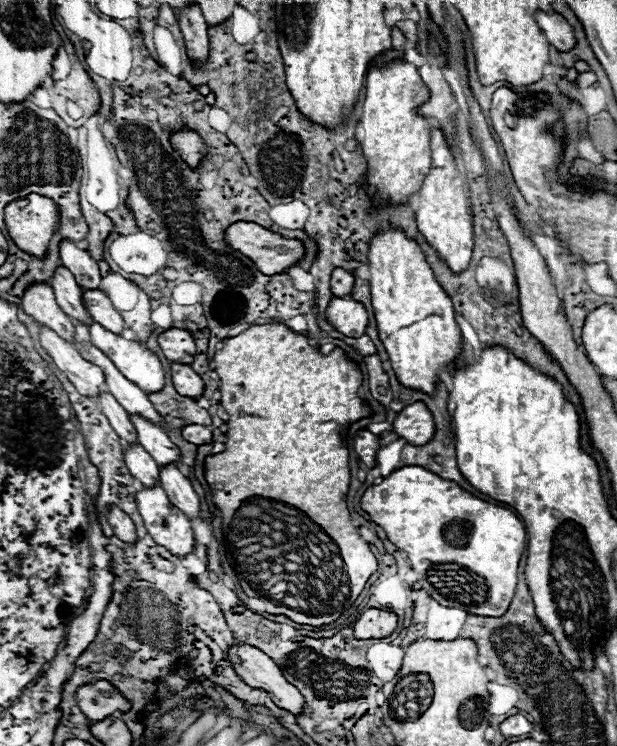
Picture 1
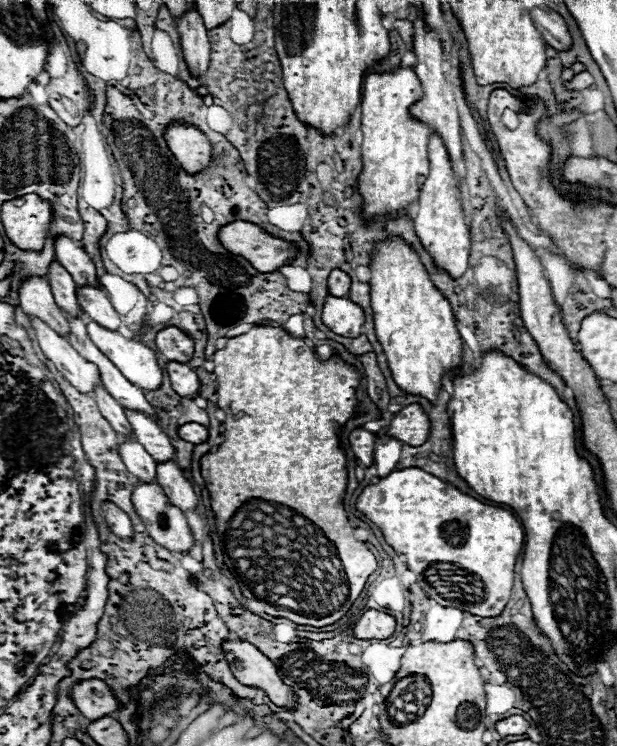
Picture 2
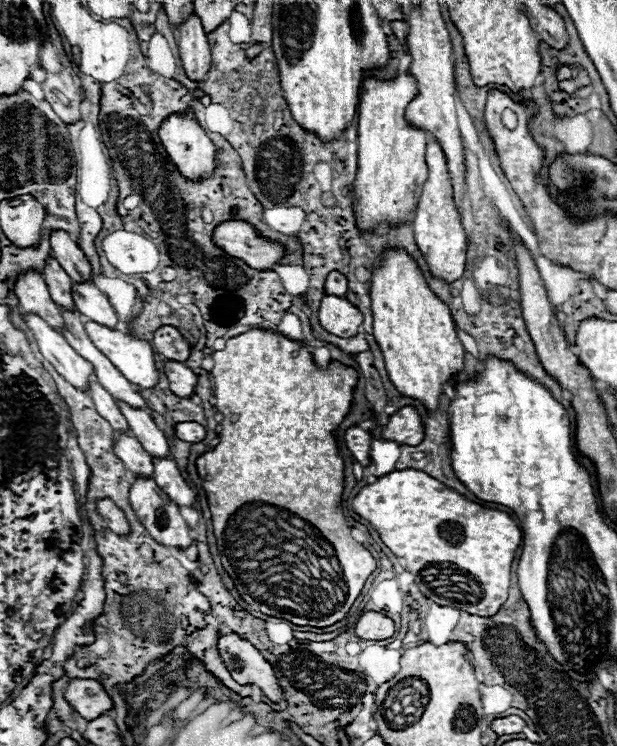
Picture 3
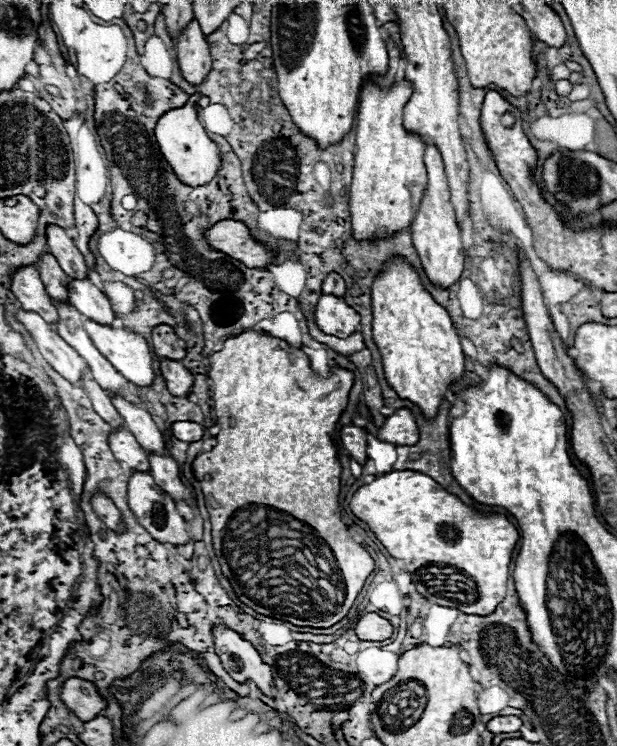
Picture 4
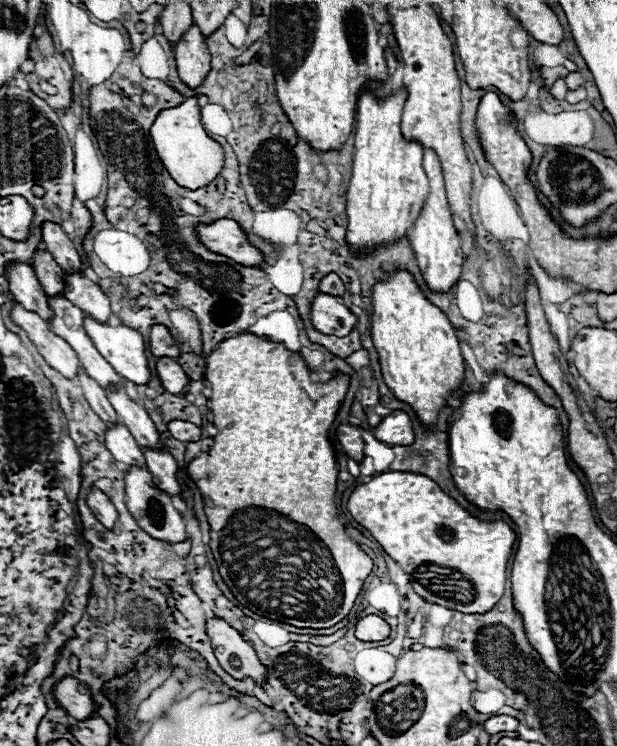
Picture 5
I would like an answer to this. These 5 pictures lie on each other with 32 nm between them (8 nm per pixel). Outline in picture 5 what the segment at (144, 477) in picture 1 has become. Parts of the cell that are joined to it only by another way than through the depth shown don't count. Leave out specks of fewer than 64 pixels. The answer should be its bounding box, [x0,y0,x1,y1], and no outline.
[106,424,146,468]

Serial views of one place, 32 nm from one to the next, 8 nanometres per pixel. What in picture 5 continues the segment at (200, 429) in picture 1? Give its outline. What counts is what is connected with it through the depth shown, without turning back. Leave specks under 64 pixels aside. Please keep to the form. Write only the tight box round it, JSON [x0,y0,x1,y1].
[168,420,202,442]

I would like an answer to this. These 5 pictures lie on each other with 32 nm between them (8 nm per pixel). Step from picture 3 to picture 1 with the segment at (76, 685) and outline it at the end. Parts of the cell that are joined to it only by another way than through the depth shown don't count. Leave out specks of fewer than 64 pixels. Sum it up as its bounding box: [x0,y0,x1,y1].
[76,680,132,722]

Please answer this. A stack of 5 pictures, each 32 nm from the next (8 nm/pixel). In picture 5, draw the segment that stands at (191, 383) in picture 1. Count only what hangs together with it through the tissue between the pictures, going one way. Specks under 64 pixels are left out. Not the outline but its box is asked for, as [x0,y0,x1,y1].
[156,356,190,394]

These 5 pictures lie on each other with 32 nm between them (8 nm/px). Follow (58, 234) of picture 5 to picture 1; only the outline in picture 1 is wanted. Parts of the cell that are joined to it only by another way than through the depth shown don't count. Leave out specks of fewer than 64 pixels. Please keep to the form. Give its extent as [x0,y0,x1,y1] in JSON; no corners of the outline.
[60,240,102,290]

